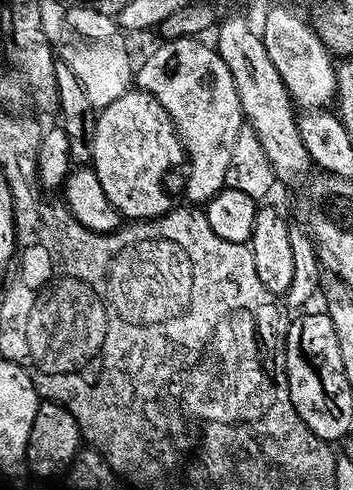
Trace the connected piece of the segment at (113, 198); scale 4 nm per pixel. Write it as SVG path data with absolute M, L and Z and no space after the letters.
M131 88L98 112L91 165L104 194L125 219L134 222L155 220L170 211L172 201L162 183L165 182L166 175L173 170L174 164L181 165L183 160L182 139L178 137L172 118L168 118L168 110L164 110L164 106L160 106L160 102L152 98L152 94Z

